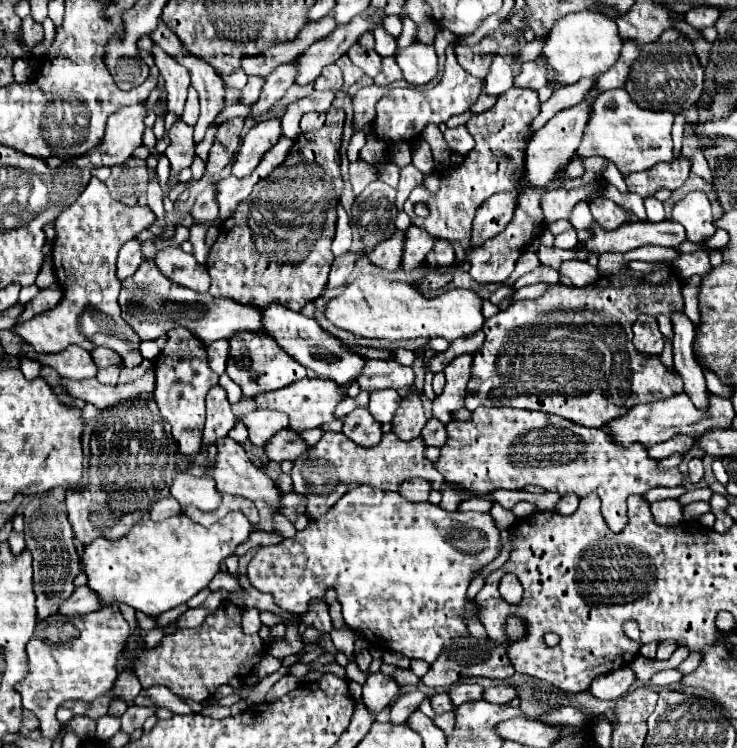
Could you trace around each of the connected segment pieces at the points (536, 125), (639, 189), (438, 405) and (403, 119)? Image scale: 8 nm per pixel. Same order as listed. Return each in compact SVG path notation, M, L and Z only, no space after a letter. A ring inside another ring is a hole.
M590 77L590 79L578 81L578 83L570 85L570 87L556 89L556 91L552 93L552 97L550 97L546 103L542 103L538 117L532 121L532 125L530 125L532 135L534 135L542 125L546 125L546 121L550 121L550 117L554 117L558 111L562 111L562 109L566 109L566 107L576 105L578 101L582 101L582 97L586 97L586 93L588 93L588 89L592 87L592 83L594 83L594 79Z
M680 155L674 157L670 163L658 163L654 169L648 169L644 173L628 173L624 175L624 181L628 185L630 193L638 193L642 199L652 197L658 189L678 189L686 181L690 173L690 161Z
M460 355L444 369L446 375L446 387L440 397L432 403L432 415L442 421L444 425L454 419L454 411L464 407L464 395L466 395L466 383L470 379L470 365L472 355Z
M449 45L445 50L445 65L442 81L436 87L406 87L406 89L388 89L388 93L378 101L376 105L376 121L374 121L374 133L384 143L402 143L402 141L414 141L422 135L424 127L434 123L444 123L452 115L460 115L468 111L478 95L482 93L482 79L472 77L466 73L460 65L454 52L454 46Z

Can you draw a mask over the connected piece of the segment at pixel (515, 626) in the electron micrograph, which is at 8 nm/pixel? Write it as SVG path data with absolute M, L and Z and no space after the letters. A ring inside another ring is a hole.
M510 615L510 619L506 619L504 629L508 633L508 641L518 641L518 639L526 637L526 621L522 621L522 617Z

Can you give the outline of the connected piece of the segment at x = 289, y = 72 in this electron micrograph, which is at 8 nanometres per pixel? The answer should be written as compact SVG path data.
M296 63L280 65L278 69L274 69L274 73L270 77L266 77L262 93L260 93L258 101L252 105L250 117L258 117L258 115L266 113L276 101L280 101L284 97L286 89L290 85L294 85L294 77L296 77Z

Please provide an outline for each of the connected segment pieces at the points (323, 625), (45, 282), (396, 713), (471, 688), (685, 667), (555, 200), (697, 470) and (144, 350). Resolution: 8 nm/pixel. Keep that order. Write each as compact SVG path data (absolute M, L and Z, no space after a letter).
M314 601L310 613L302 615L302 629L306 629L306 627L314 627L320 633L330 633L332 631L328 605L324 601Z
M49 253L45 256L45 259L42 264L42 269L40 269L40 273L38 273L36 285L38 285L40 289L46 289L46 287L50 287L50 285L52 285L54 281L56 281L56 277L54 277L52 254Z
M418 689L400 695L400 697L390 705L390 721L394 721L396 725L400 725L402 721L406 721L406 719L410 717L410 713L418 709L418 705L420 705L422 699L426 699L426 695L420 693Z
M458 683L454 687L450 687L448 691L450 701L454 707L466 703L466 701L476 701L482 699L482 687L480 685L470 685L470 683Z
M690 653L688 655L688 659L678 667L684 675L688 675L688 673L692 673L698 665L700 665L700 661L702 661L702 653Z
M586 185L586 189L552 189L542 195L542 211L544 211L544 227L558 219L568 219L572 207L578 201L592 201L600 195L600 185Z
M694 457L694 459L690 459L688 461L688 479L690 479L690 483L700 483L700 479L704 477L704 467L702 467L702 459L698 459L698 457Z
M154 341L140 342L140 352L144 358L149 360L156 360L161 354L161 350Z

